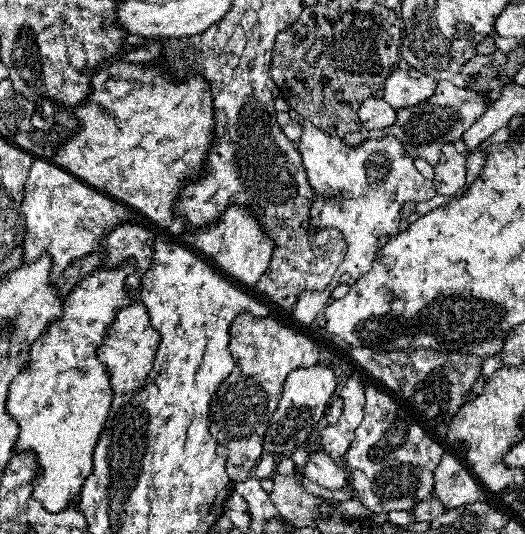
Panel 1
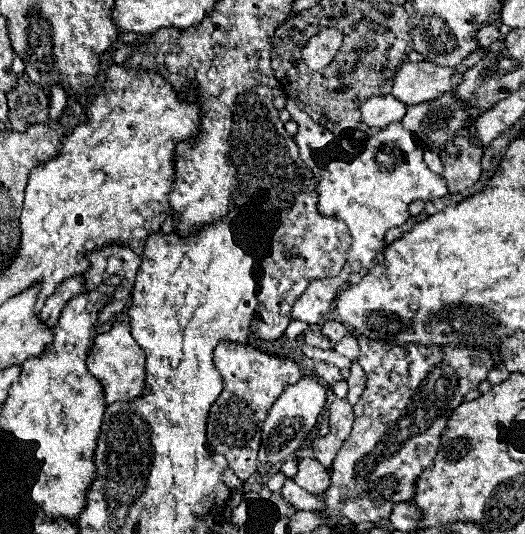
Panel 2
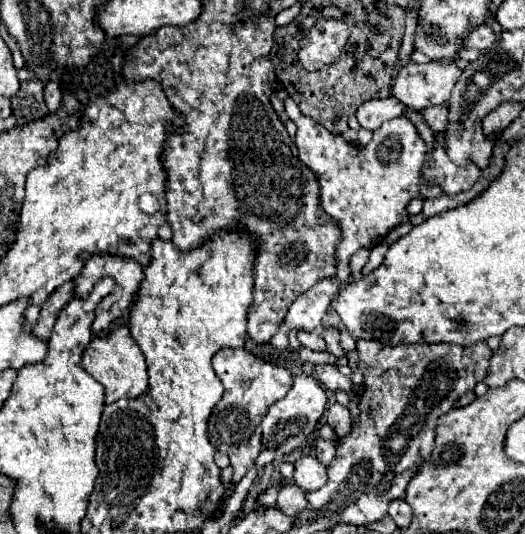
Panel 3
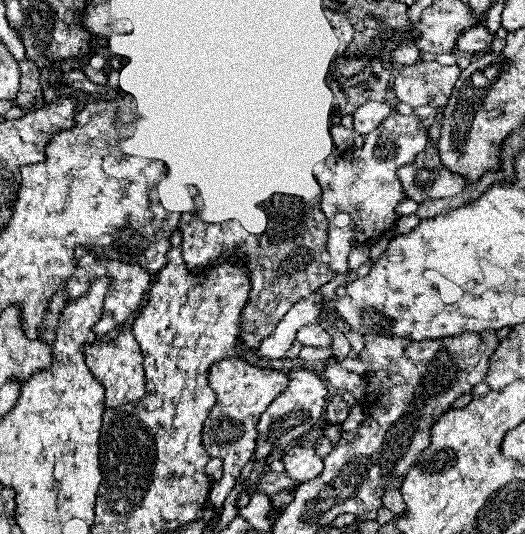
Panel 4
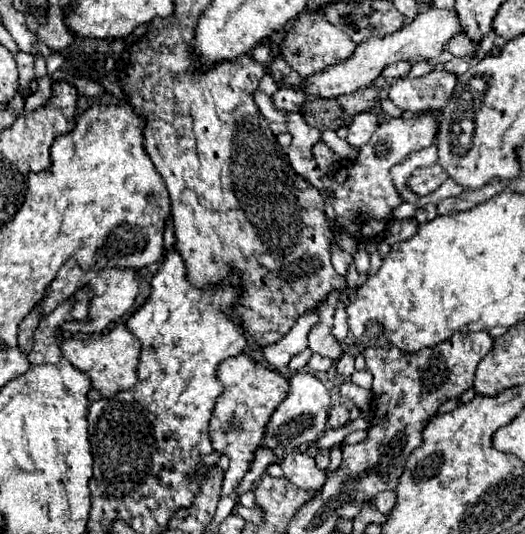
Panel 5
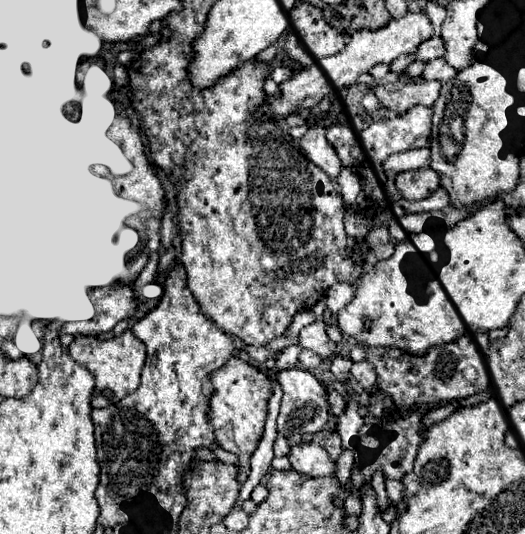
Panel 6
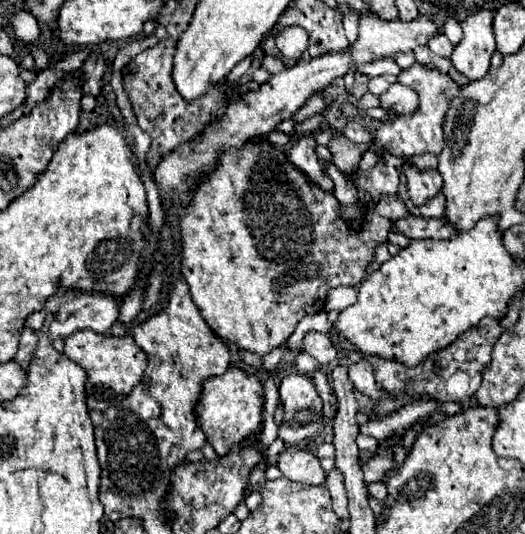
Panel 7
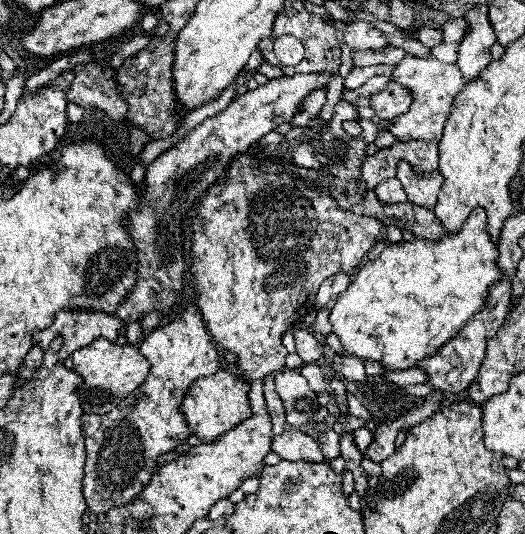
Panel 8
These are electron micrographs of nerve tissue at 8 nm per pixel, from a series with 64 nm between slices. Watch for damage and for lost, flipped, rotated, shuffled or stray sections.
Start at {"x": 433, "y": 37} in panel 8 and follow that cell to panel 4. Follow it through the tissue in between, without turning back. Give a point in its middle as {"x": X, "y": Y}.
{"x": 476, "y": 40}

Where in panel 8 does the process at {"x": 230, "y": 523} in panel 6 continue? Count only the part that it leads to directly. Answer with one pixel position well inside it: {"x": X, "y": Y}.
{"x": 224, "y": 510}

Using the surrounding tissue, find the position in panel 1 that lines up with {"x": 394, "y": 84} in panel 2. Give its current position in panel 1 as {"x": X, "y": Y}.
{"x": 385, "y": 90}

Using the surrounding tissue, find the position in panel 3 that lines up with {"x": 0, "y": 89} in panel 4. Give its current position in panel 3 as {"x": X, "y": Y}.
{"x": 0, "y": 91}

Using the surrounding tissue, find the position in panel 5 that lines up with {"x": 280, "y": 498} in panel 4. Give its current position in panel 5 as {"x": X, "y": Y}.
{"x": 282, "y": 506}

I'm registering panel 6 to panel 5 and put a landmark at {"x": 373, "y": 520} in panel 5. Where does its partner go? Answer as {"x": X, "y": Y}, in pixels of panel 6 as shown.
{"x": 386, "y": 512}

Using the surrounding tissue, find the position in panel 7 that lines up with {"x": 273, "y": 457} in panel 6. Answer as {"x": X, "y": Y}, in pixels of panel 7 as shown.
{"x": 268, "y": 466}

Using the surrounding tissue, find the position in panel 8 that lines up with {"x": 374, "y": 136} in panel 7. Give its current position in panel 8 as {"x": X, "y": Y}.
{"x": 372, "y": 129}

